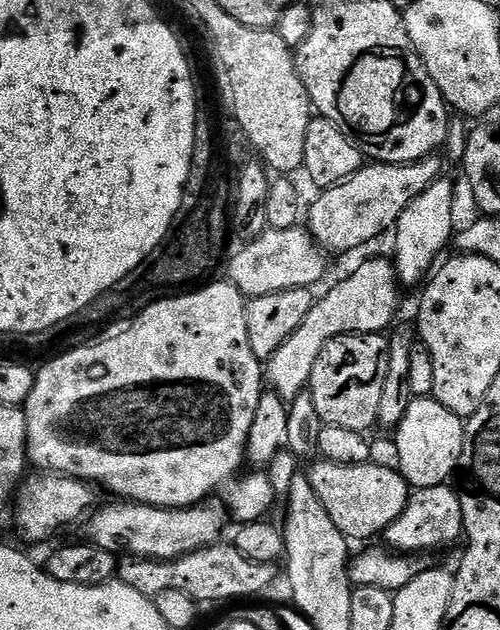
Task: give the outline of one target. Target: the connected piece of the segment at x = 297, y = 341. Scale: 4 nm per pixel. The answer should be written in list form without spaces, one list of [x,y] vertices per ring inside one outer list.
[[[374,258],[362,263],[350,276],[340,281],[313,303],[298,330],[267,359],[265,377],[276,394],[291,402],[305,391],[313,372],[314,360],[332,338],[344,334],[383,333],[393,325],[400,304],[401,285],[391,259]]]

